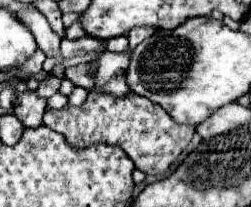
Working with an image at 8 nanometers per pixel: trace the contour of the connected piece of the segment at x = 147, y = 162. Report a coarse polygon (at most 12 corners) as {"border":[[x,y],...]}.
{"border":[[134,92],[46,108],[74,148],[120,146],[164,174],[194,126]]}

